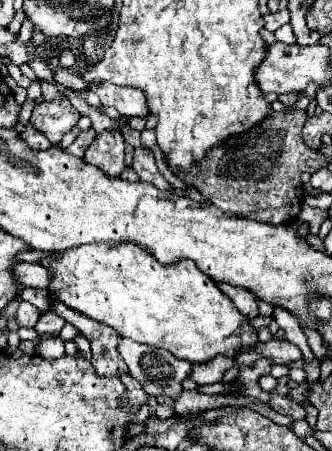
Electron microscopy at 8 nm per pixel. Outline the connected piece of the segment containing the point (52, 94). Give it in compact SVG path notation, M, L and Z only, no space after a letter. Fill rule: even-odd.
M41 80L41 90L43 90L43 100L45 102L55 102L55 100L61 100L63 98L59 94L59 90L53 84L49 84L47 80Z

